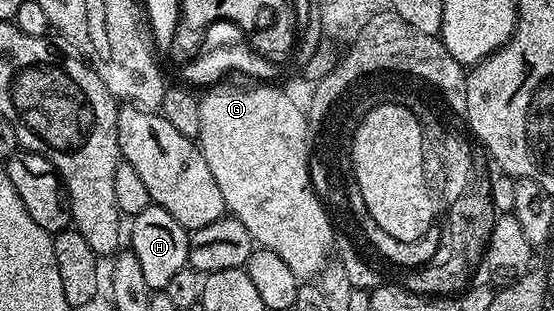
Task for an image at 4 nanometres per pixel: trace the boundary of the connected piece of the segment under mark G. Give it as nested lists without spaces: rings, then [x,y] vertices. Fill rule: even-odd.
[[[247,79],[243,81],[244,85],[238,85],[231,80],[216,82],[204,92],[207,93],[204,97],[198,98],[200,129],[197,144],[205,155],[205,163],[209,163],[209,171],[213,171],[213,179],[217,179],[226,212],[245,223],[245,231],[249,231],[256,246],[281,255],[293,275],[300,279],[318,278],[329,264],[327,256],[337,233],[327,233],[327,221],[323,221],[327,209],[311,187],[309,129],[296,113],[289,93],[282,88],[279,90],[273,85],[275,83]]]

